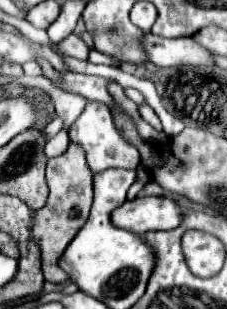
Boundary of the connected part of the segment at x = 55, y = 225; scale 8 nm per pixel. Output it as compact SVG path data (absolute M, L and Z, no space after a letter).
M69 143L69 149L47 161L47 185L49 185L49 199L43 209L35 215L33 237L39 239L41 245L41 263L43 275L51 283L65 283L69 275L59 267L59 259L77 231L85 225L89 217L89 209L93 203L93 171L87 167L87 157L83 147L77 143Z

